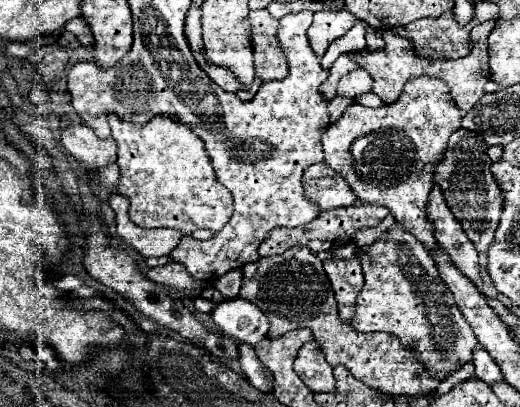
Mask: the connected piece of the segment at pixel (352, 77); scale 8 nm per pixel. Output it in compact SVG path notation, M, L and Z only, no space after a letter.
M358 68L358 70L352 70L348 74L344 74L340 80L338 80L338 86L336 86L336 94L338 96L344 96L344 98L356 98L364 92L370 92L370 84L372 84L372 78L366 70Z

